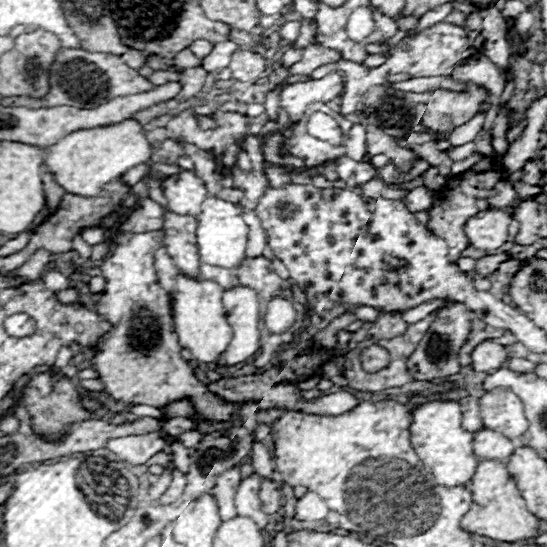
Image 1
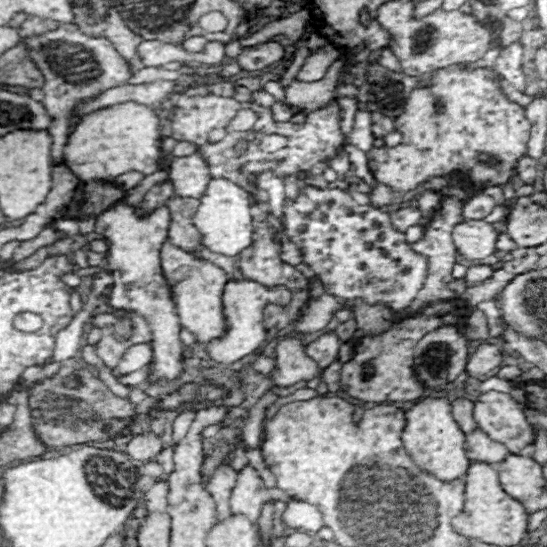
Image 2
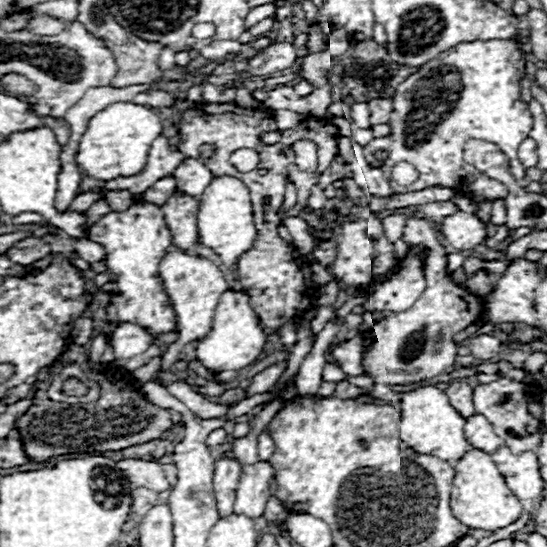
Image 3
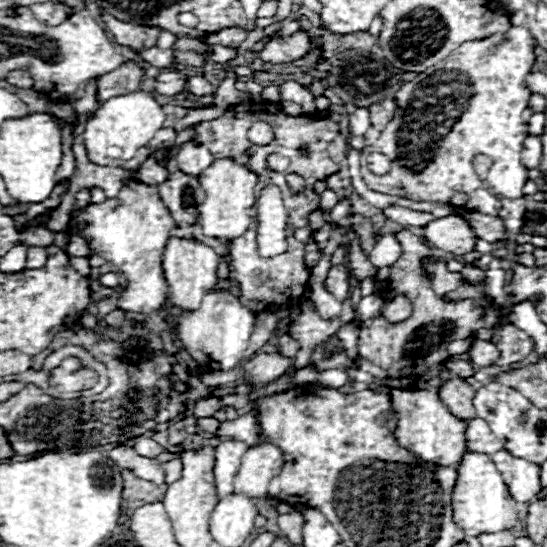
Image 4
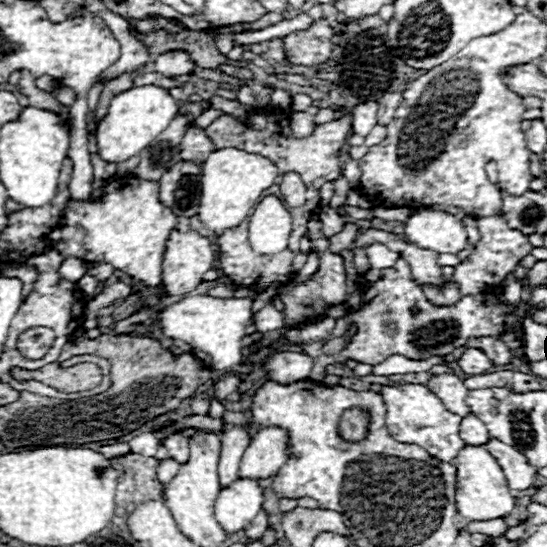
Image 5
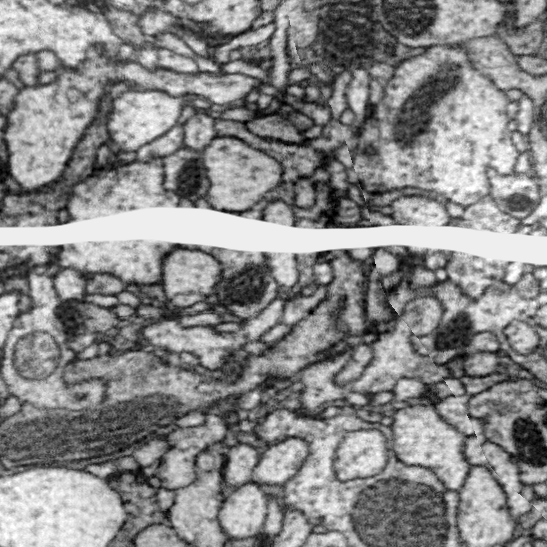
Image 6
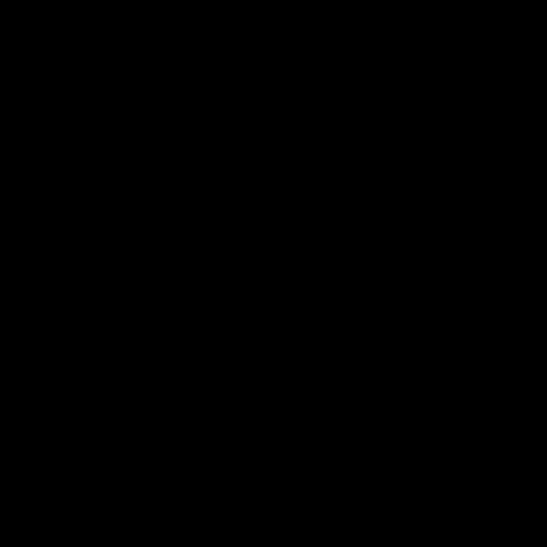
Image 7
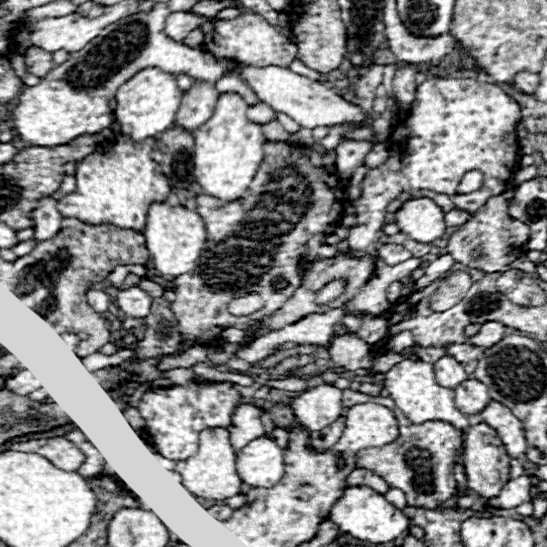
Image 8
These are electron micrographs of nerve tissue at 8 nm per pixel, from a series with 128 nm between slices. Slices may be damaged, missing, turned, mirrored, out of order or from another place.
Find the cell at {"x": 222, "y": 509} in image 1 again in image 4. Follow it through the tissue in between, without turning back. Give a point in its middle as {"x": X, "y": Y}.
{"x": 227, "y": 457}

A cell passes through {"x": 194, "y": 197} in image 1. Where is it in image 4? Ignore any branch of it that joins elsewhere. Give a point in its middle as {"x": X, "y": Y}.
{"x": 193, "y": 159}

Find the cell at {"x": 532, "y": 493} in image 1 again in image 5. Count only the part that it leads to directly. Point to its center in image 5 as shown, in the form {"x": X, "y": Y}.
{"x": 519, "y": 474}

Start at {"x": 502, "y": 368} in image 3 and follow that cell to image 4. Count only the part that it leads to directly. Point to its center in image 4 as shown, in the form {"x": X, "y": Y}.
{"x": 515, "y": 345}

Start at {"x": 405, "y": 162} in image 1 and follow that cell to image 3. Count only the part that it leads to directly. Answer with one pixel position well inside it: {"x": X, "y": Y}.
{"x": 472, "y": 93}

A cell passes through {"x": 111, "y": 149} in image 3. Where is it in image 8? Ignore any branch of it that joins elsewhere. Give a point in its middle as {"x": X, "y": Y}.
{"x": 147, "y": 104}

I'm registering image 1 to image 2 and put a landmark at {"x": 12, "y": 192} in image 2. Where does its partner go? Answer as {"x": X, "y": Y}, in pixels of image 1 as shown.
{"x": 7, "y": 200}

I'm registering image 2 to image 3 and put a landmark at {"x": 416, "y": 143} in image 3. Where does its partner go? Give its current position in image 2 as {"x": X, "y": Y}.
{"x": 417, "y": 151}

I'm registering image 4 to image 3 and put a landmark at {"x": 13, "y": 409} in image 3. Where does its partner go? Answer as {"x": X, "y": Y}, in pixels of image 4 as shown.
{"x": 12, "y": 401}

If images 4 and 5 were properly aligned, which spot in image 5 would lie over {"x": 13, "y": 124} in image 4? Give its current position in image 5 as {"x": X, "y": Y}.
{"x": 15, "y": 127}

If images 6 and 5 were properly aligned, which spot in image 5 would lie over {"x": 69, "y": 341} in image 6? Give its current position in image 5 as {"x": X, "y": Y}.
{"x": 67, "y": 329}

